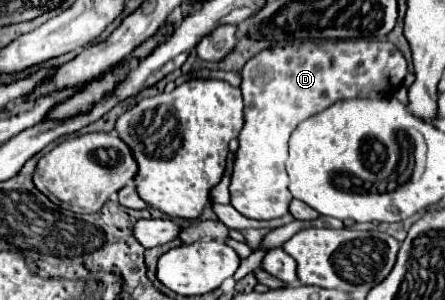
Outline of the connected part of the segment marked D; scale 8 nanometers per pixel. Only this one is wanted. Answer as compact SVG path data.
M292 40L292 44L277 43L268 50L252 56L242 68L242 96L244 96L244 128L240 132L240 146L236 150L234 174L230 184L230 204L246 218L272 220L288 214L292 194L288 190L288 174L284 160L288 156L288 138L292 130L306 118L326 110L340 98L392 98L404 80L408 68L402 52L392 42L368 40Z

